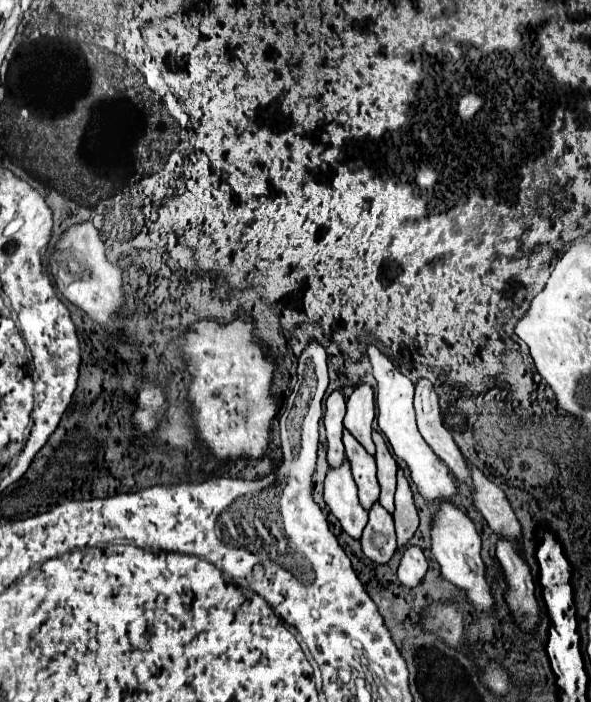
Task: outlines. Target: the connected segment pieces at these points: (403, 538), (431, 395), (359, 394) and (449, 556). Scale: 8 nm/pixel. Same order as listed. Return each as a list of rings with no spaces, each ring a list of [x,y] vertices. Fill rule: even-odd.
[[[399,467],[399,473],[397,473],[393,519],[395,519],[395,531],[397,531],[399,547],[407,545],[409,539],[413,537],[413,533],[419,527],[419,515],[417,515],[417,507],[415,507],[415,501],[413,501],[413,491],[411,491],[409,479],[405,477],[403,467]]]
[[[417,379],[415,381],[413,407],[415,407],[415,421],[417,421],[417,429],[419,429],[421,437],[437,453],[437,457],[457,475],[457,479],[461,479],[469,485],[469,473],[465,467],[465,457],[461,455],[453,437],[449,435],[449,431],[441,423],[439,399],[437,399],[429,379]]]
[[[361,383],[353,389],[353,393],[347,397],[347,413],[345,413],[345,427],[351,431],[351,435],[367,449],[367,453],[373,455],[373,441],[371,441],[371,423],[375,417],[375,401],[373,401],[373,389],[367,383]]]
[[[437,501],[437,509],[431,521],[431,553],[437,559],[441,573],[449,579],[457,589],[461,589],[469,601],[479,609],[487,611],[493,607],[493,597],[489,593],[489,585],[485,581],[485,565],[481,561],[481,537],[473,525],[473,521],[457,507],[453,501]]]

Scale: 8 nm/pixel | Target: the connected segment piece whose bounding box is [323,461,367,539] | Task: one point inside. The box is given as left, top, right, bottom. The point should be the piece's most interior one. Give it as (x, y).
(340, 494)

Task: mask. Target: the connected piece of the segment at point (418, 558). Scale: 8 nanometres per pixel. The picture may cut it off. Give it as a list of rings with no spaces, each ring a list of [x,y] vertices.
[[[407,545],[401,553],[401,563],[399,563],[399,581],[407,587],[417,585],[427,571],[427,561],[423,551],[417,545]]]

